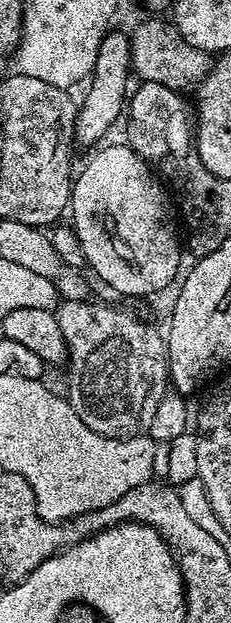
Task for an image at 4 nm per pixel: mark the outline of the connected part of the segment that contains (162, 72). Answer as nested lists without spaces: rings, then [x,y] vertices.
[[[152,18],[145,24],[140,24],[130,32],[132,59],[131,71],[137,76],[140,75],[141,81],[162,82],[162,86],[170,86],[177,90],[191,89],[199,85],[201,80],[208,77],[208,72],[214,63],[213,57],[207,52],[198,50],[182,38],[182,34],[176,29],[175,23],[169,22],[164,18]]]

